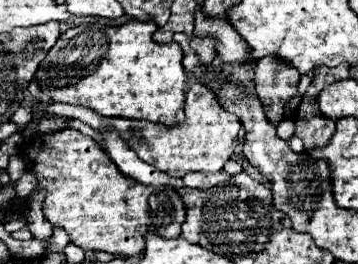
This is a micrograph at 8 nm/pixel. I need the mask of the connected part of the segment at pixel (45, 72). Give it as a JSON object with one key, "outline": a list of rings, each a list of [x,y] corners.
{"outline":[[[131,19],[121,27],[81,23],[67,29],[37,69],[37,83],[53,101],[83,105],[107,117],[145,119],[163,125],[185,121],[185,67],[179,43],[155,43],[155,21]]]}

